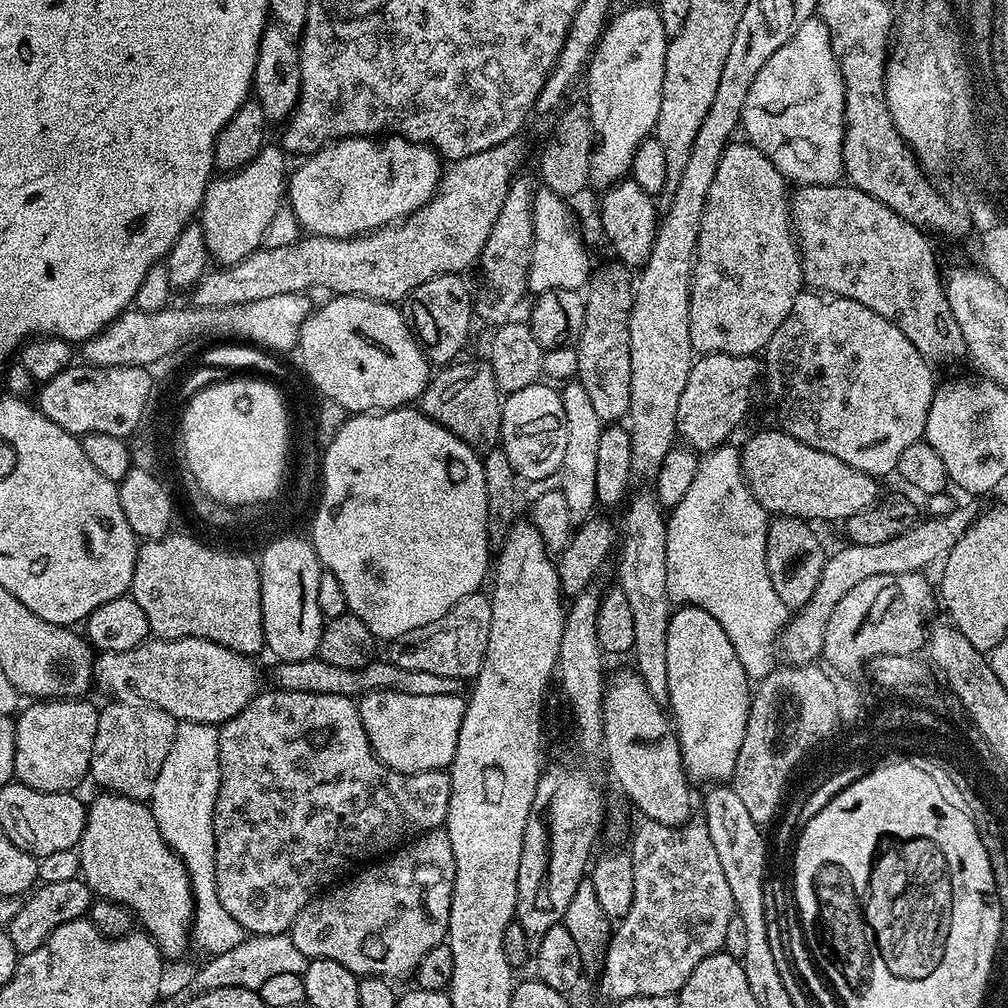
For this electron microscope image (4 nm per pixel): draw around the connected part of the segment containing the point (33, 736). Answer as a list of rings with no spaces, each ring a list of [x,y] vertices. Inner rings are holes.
[[[84,698],[36,700],[15,717],[14,770],[19,783],[43,792],[72,792],[86,780],[100,717],[97,705],[86,701]]]

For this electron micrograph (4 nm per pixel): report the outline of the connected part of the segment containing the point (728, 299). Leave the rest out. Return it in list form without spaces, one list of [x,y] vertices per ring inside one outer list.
[[[729,143],[724,149],[718,162],[718,174],[714,174],[714,182],[710,182],[694,253],[688,321],[690,342],[700,354],[721,352],[756,356],[763,353],[774,330],[782,326],[782,318],[790,314],[794,298],[802,291],[800,254],[788,214],[789,181],[776,169],[774,162],[766,158],[766,154],[750,143],[736,143]]]

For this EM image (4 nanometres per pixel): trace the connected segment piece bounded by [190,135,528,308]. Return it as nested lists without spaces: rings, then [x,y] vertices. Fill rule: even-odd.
[[[519,135],[511,136],[506,142],[478,154],[449,163],[443,169],[440,185],[436,193],[424,203],[417,212],[412,212],[403,220],[377,228],[374,232],[365,232],[362,236],[350,238],[326,238],[325,236],[305,235],[290,245],[267,248],[261,246],[251,252],[242,262],[217,267],[204,273],[202,279],[191,289],[191,303],[198,308],[225,308],[234,304],[258,302],[258,298],[274,298],[274,294],[291,292],[307,293],[308,288],[329,288],[329,293],[342,296],[365,296],[371,300],[385,302],[403,301],[422,282],[430,278],[463,273],[477,263],[480,251],[486,244],[486,238],[506,200],[506,194],[517,175],[520,163],[528,156],[528,148],[520,141]]]

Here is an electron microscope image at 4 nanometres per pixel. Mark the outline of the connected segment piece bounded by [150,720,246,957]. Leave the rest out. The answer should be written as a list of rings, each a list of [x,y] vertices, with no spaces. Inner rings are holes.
[[[189,720],[177,723],[174,742],[170,742],[170,754],[166,754],[166,762],[162,762],[162,770],[158,770],[158,782],[154,782],[154,794],[150,807],[154,814],[154,822],[158,822],[158,830],[168,847],[176,853],[177,859],[184,864],[185,871],[190,878],[192,887],[192,919],[191,927],[194,936],[200,939],[200,948],[209,957],[220,955],[238,946],[246,933],[230,914],[226,914],[226,906],[218,899],[218,886],[216,885],[216,847],[214,846],[214,806],[220,789],[220,759],[218,758],[219,727],[215,724],[190,722]]]

